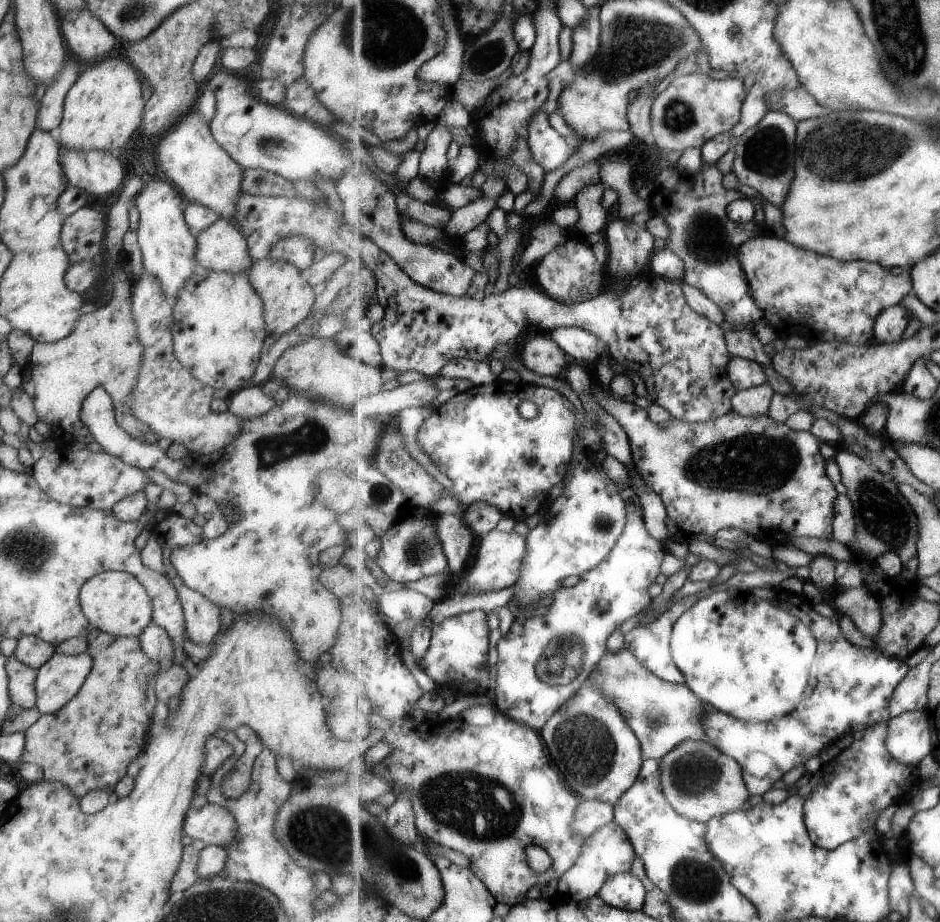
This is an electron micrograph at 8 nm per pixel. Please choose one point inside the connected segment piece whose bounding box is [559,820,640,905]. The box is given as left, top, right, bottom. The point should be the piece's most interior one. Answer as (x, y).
(609, 851)

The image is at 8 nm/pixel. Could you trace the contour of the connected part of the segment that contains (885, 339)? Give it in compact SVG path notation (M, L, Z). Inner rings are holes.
M902 303L898 304L898 306L888 308L888 310L878 318L875 341L886 344L902 342L911 322L912 316L910 316L910 312L902 306Z

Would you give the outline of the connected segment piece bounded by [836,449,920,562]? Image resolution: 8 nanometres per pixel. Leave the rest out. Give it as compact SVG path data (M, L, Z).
M849 449L840 451L836 460L842 469L843 484L854 501L858 520L860 536L858 542L849 547L857 554L870 554L874 560L878 560L888 550L898 552L905 562L916 558L916 554L919 554L920 518L914 505L900 490L899 484L890 474L884 474L871 461Z

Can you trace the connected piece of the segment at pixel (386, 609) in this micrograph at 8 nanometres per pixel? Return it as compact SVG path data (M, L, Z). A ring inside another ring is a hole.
M378 581L378 604L380 610L397 622L404 620L421 620L424 622L437 602L417 590L405 586L392 586Z

